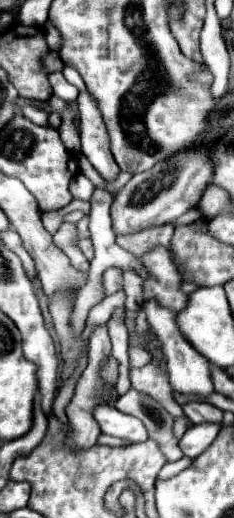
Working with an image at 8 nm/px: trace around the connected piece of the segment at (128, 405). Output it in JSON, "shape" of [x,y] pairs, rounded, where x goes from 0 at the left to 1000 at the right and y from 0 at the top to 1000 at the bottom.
{"shape":[[[556,751],[521,766],[504,766],[487,786],[521,797],[590,805],[615,817],[632,844],[675,851],[675,859],[718,890],[761,890],[786,882],[786,875],[761,863],[761,847],[735,836],[744,805],[675,774],[658,774],[641,763],[598,759],[581,751]]]}

